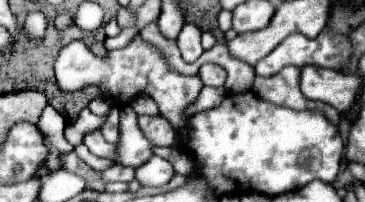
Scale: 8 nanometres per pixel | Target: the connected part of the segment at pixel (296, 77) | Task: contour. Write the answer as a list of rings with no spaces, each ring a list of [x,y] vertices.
[[[286,66],[284,70],[280,70],[270,78],[256,76],[252,92],[256,92],[260,98],[268,102],[294,108],[294,110],[320,108],[334,124],[340,122],[340,114],[332,110],[332,106],[324,106],[322,102],[308,102],[308,98],[304,98],[304,94],[300,92],[300,68],[296,66]]]

